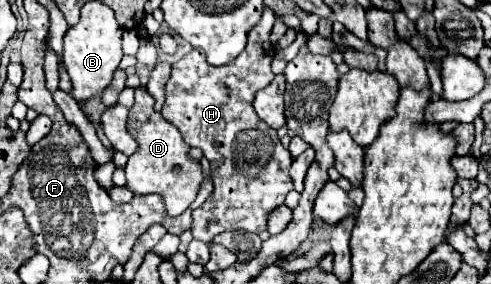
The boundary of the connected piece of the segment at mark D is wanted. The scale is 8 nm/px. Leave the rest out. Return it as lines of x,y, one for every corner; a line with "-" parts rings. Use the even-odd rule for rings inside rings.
138,87
136,89
136,103
130,107
128,121
126,121
128,133
138,141
138,151
128,157
128,163
124,167
126,187
132,193
158,193
164,199
168,215
174,217
190,207
204,177
202,177
202,171
196,169
196,167
200,167
200,163
190,161
186,157
190,147
184,143
180,131
172,123
168,123
158,111
154,111
152,105
154,105
152,97
142,87
-
176,165
182,167
180,175
172,173
172,169

